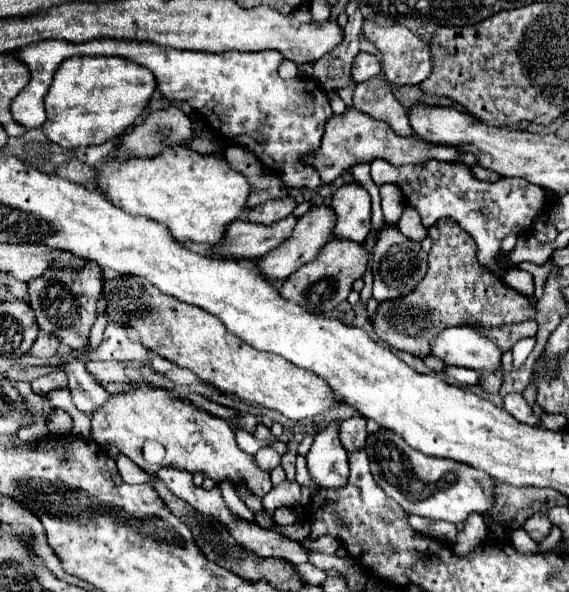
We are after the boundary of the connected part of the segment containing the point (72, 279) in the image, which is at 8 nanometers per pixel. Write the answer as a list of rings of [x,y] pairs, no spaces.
[[[87,259],[81,269],[49,267],[39,279],[29,283],[29,305],[35,311],[39,329],[53,333],[71,349],[85,349],[91,325],[95,323],[95,303],[101,295],[101,269],[95,261]]]

